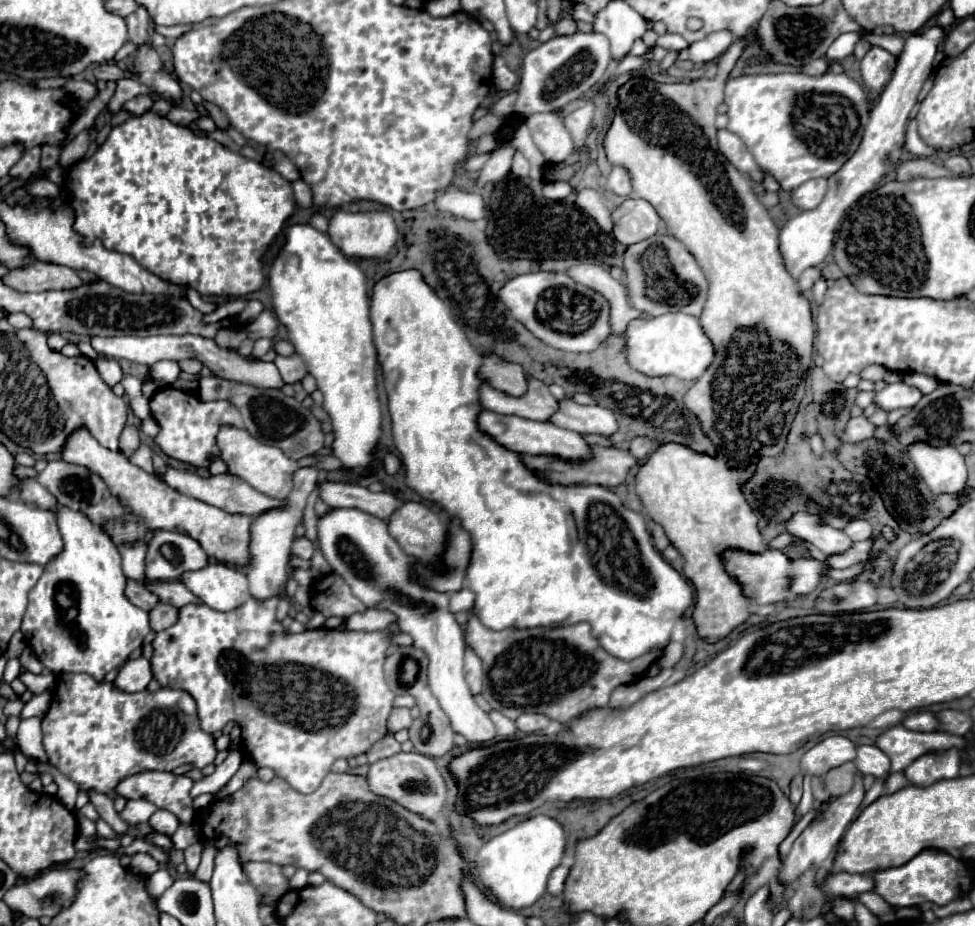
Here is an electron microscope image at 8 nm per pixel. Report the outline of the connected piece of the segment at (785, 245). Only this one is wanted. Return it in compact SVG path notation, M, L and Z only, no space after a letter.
M926 28L920 34L910 34L906 38L906 46L904 52L898 56L892 80L884 86L878 102L874 104L874 110L870 112L870 120L856 154L848 158L848 162L836 174L832 174L832 178L828 178L828 192L820 206L792 216L780 228L780 256L784 258L784 266L794 280L798 280L806 268L822 266L826 262L826 256L832 252L834 234L840 228L842 218L848 214L848 210L860 196L874 190L882 182L882 178L890 176L898 166L900 152L904 148L904 132L910 118L910 110L918 100L922 84L932 72L932 60L942 38L942 28Z

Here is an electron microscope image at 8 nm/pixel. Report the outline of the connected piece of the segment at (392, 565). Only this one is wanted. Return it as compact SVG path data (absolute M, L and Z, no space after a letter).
M332 508L316 524L318 548L334 572L338 572L352 588L354 596L366 606L390 610L398 618L402 632L414 638L414 646L424 650L430 658L428 682L430 690L450 718L454 732L462 734L470 744L482 746L494 740L496 730L488 714L478 708L470 696L464 678L464 634L454 614L448 610L450 594L422 588L414 574L414 560L400 550L400 544L390 536L384 520L364 514L362 510Z

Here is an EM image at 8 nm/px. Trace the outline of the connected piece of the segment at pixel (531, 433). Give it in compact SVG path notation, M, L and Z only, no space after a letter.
M482 410L478 414L478 430L488 434L498 444L502 444L506 450L520 452L520 454L550 454L550 456L560 456L564 460L582 460L590 456L590 448L580 438L580 434L558 428L550 422L532 422L520 416L502 416L490 410Z

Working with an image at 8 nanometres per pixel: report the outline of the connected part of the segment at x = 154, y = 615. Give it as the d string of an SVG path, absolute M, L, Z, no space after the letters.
M160 602L160 606L156 606L156 610L148 612L148 616L150 616L150 628L154 632L160 632L178 620L178 610L170 604Z

